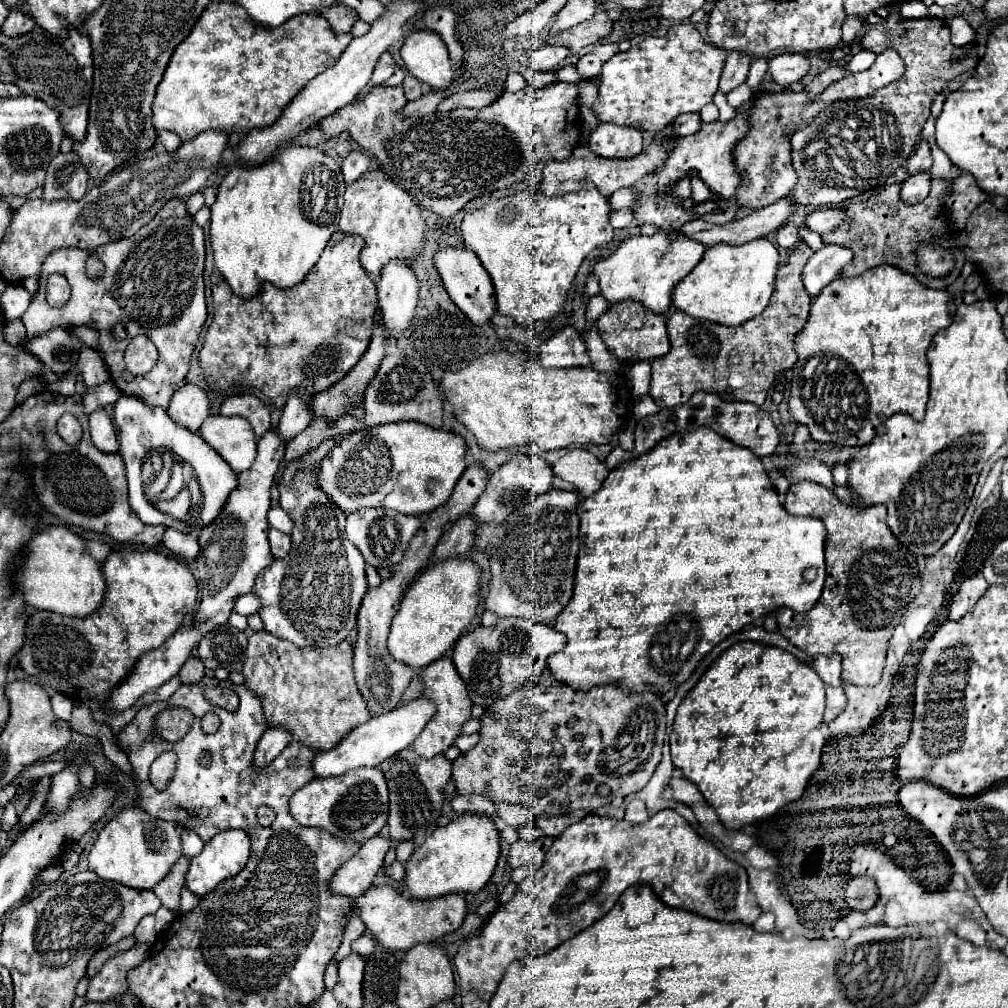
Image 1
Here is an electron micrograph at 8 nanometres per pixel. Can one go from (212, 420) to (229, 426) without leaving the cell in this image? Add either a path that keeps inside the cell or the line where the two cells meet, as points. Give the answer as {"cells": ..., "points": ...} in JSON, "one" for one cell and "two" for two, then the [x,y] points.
{"cells":"one","points":[[220,423]]}

